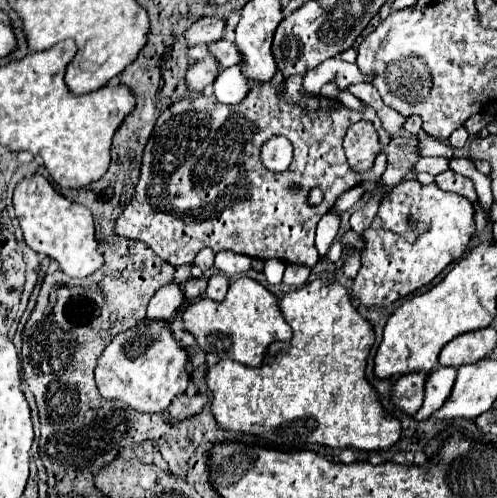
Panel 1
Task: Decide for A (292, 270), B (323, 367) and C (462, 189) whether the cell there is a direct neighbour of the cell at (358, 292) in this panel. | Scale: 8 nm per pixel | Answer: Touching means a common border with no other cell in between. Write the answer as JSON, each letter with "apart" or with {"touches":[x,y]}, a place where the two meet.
{"A":"apart","B":{"touches":[351,298]},"C":{"touches":[454,192]}}

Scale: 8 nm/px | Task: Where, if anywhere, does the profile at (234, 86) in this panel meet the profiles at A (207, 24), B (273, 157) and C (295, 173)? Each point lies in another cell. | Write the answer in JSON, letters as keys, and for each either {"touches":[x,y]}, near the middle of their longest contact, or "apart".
{"A":"apart","B":"apart","C":{"touches":[232,104]}}

